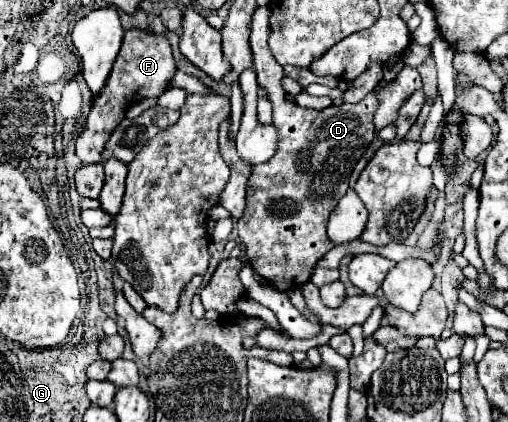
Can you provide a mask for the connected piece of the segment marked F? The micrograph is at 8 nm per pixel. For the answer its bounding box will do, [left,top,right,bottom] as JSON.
[77,29,177,163]

